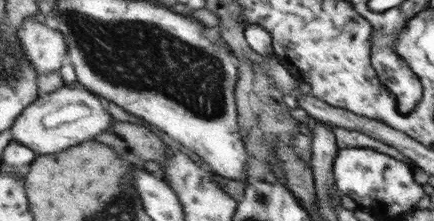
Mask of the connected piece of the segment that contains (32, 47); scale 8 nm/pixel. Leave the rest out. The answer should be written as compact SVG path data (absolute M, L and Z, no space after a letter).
M27 18L19 29L24 54L39 75L58 71L68 57L68 46L61 31Z

